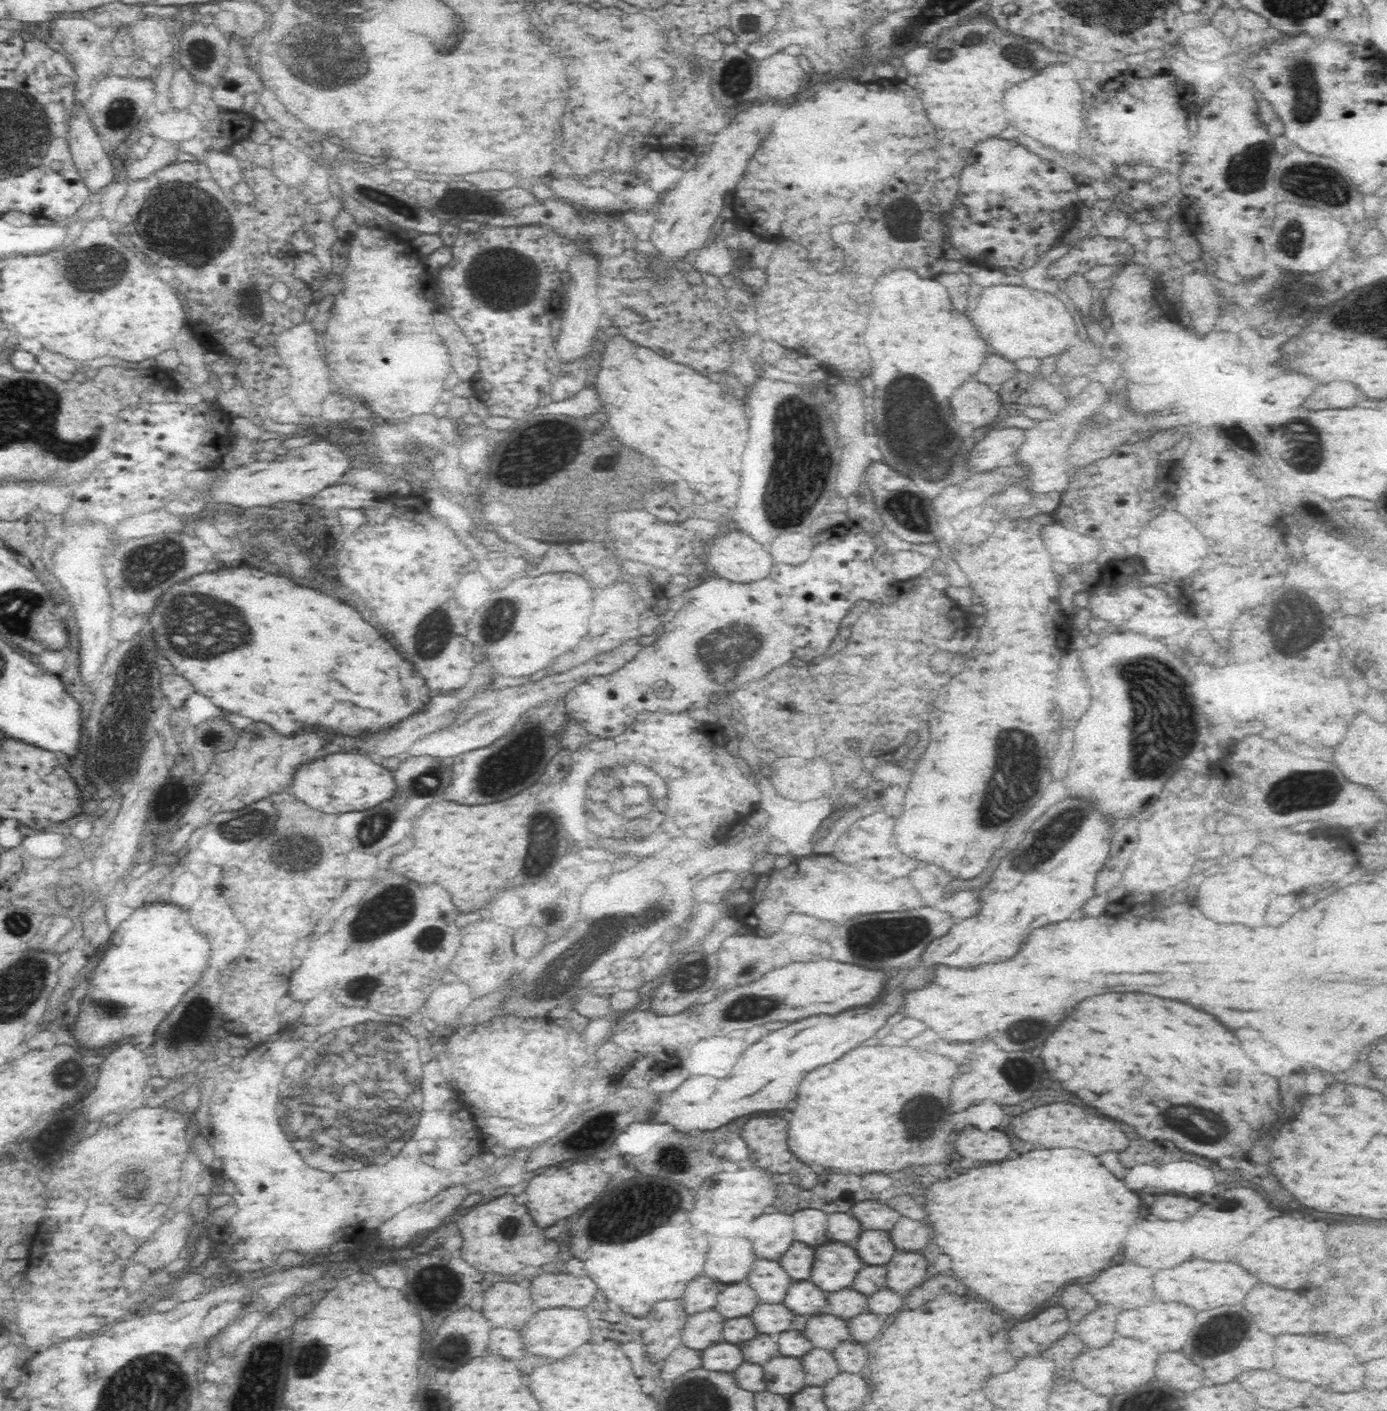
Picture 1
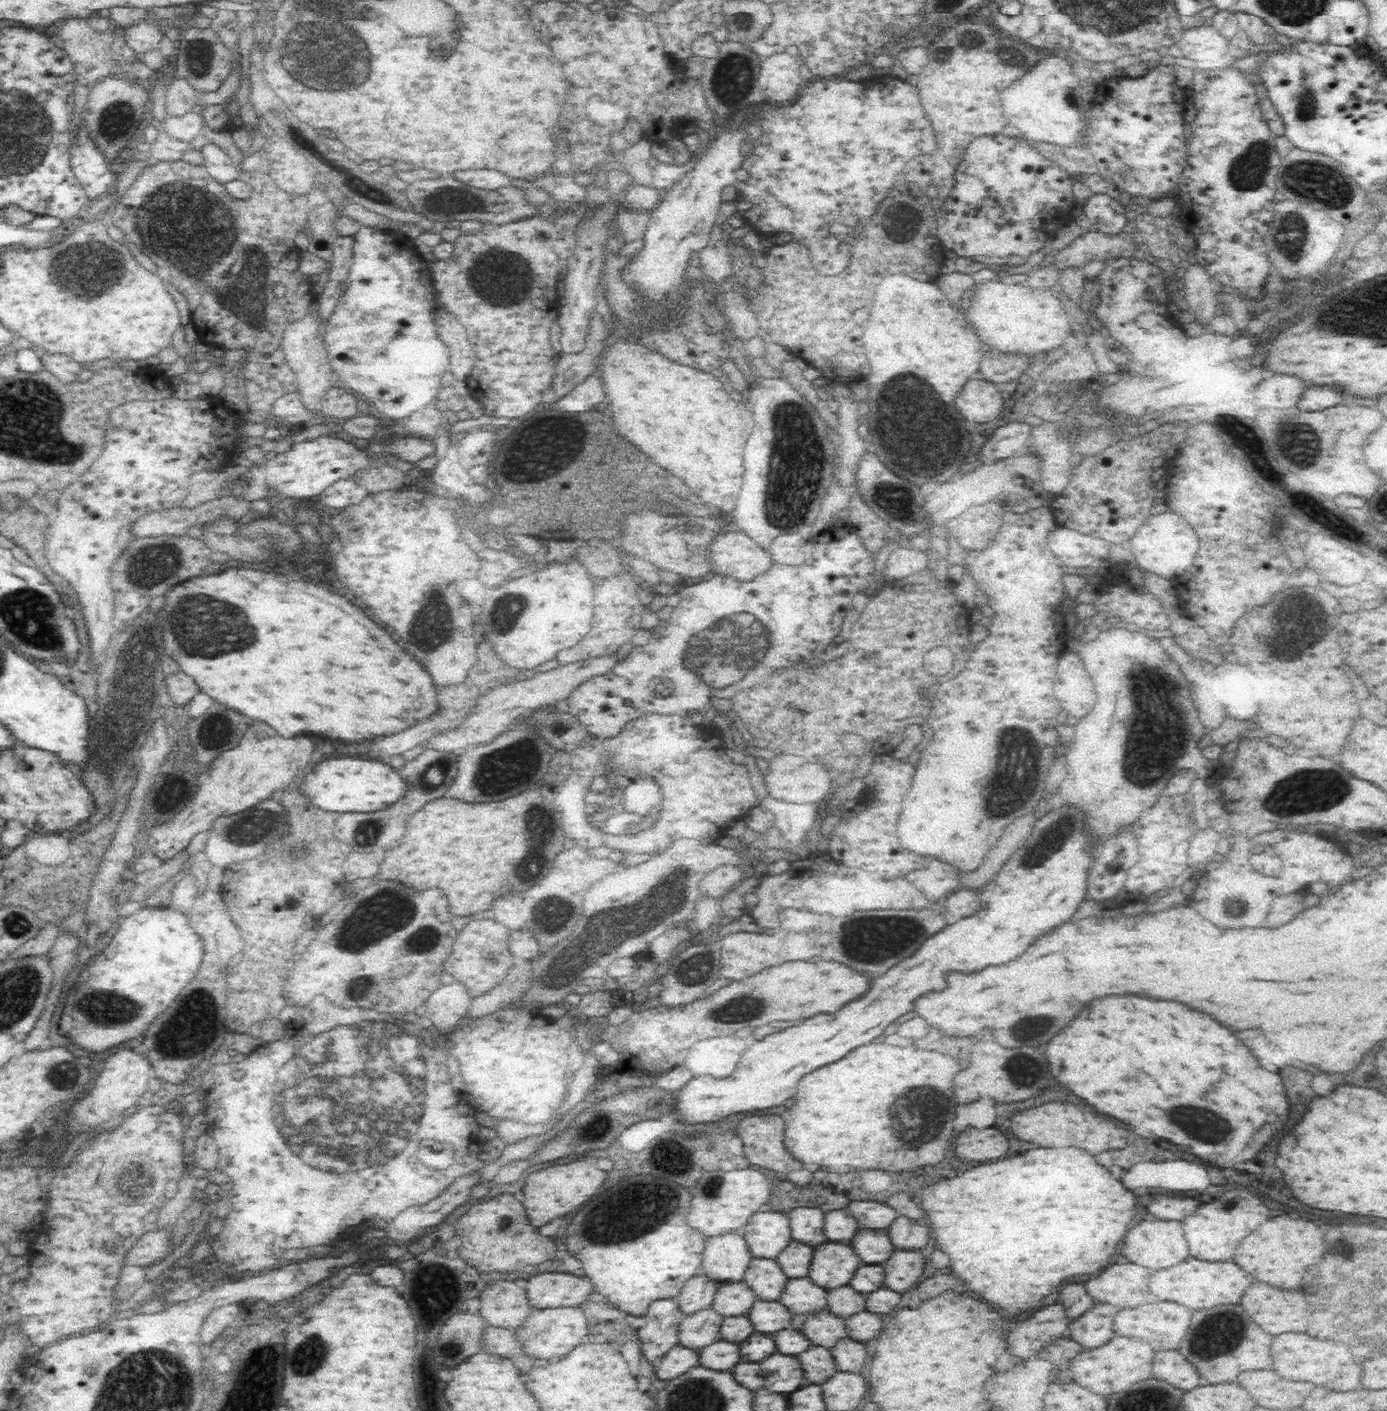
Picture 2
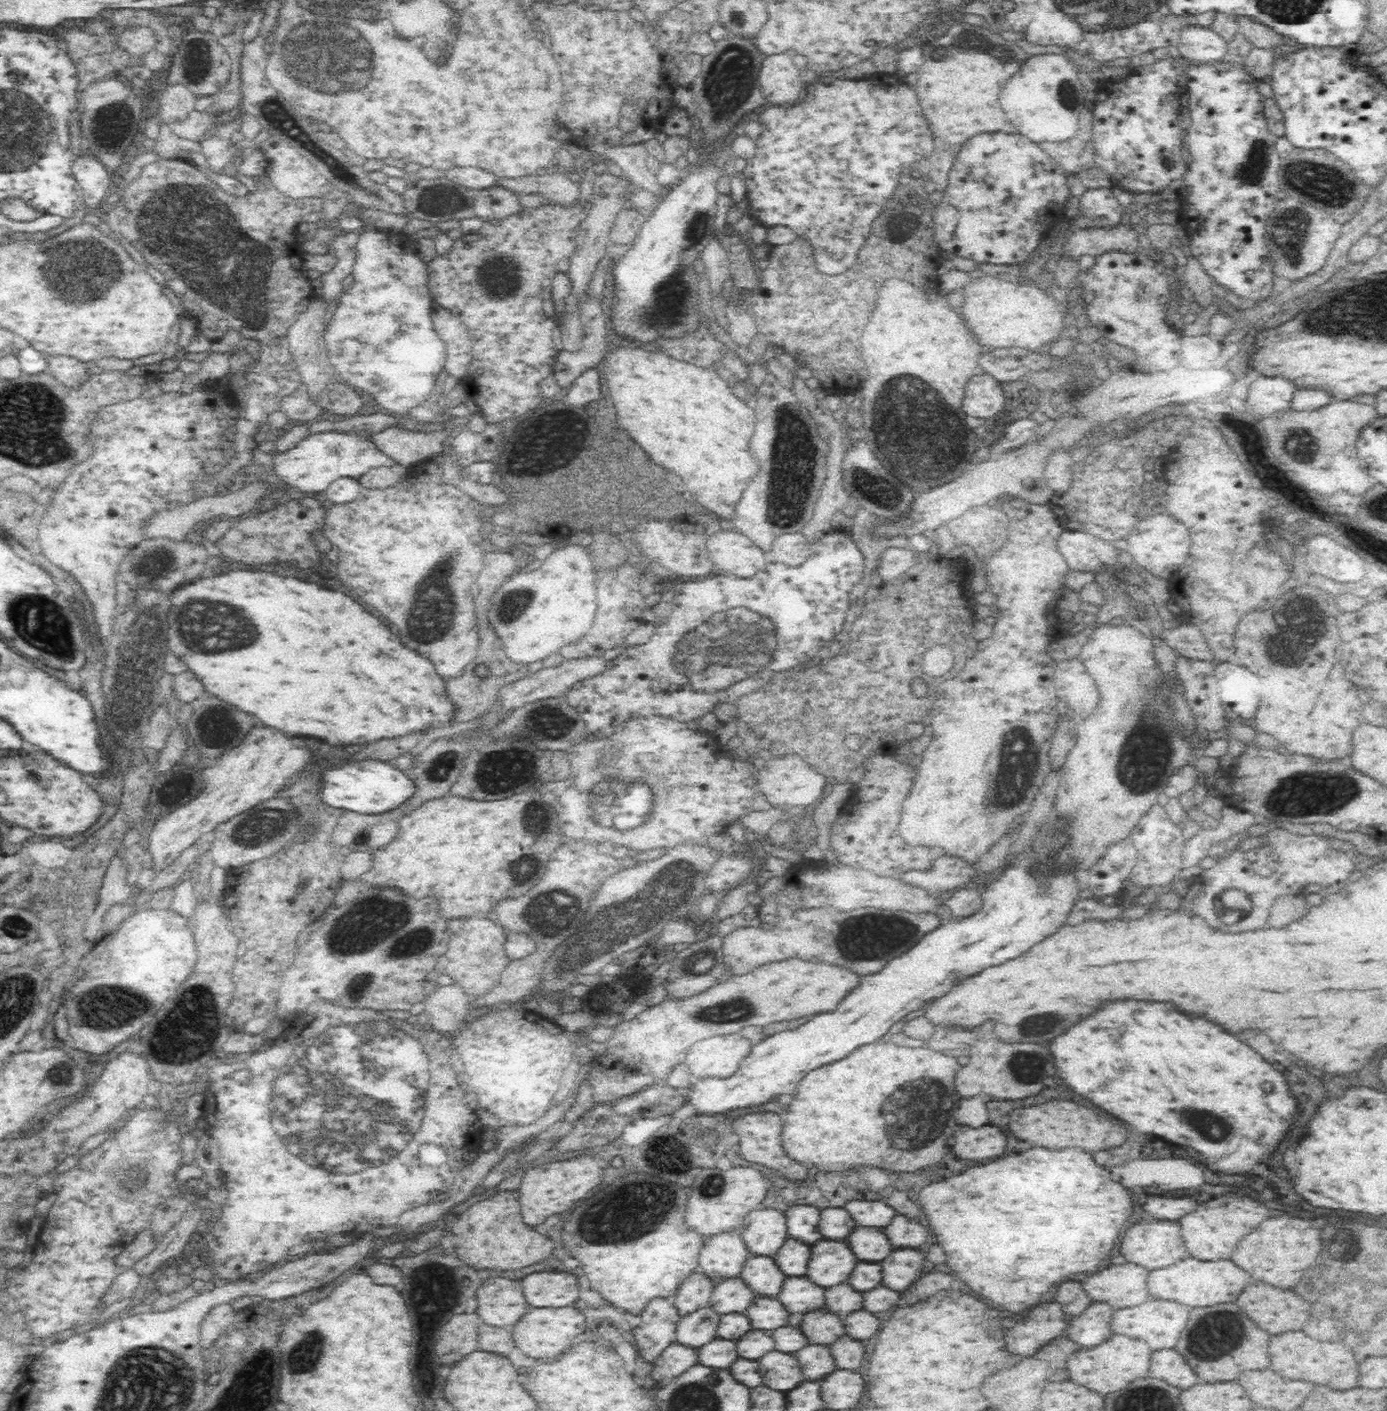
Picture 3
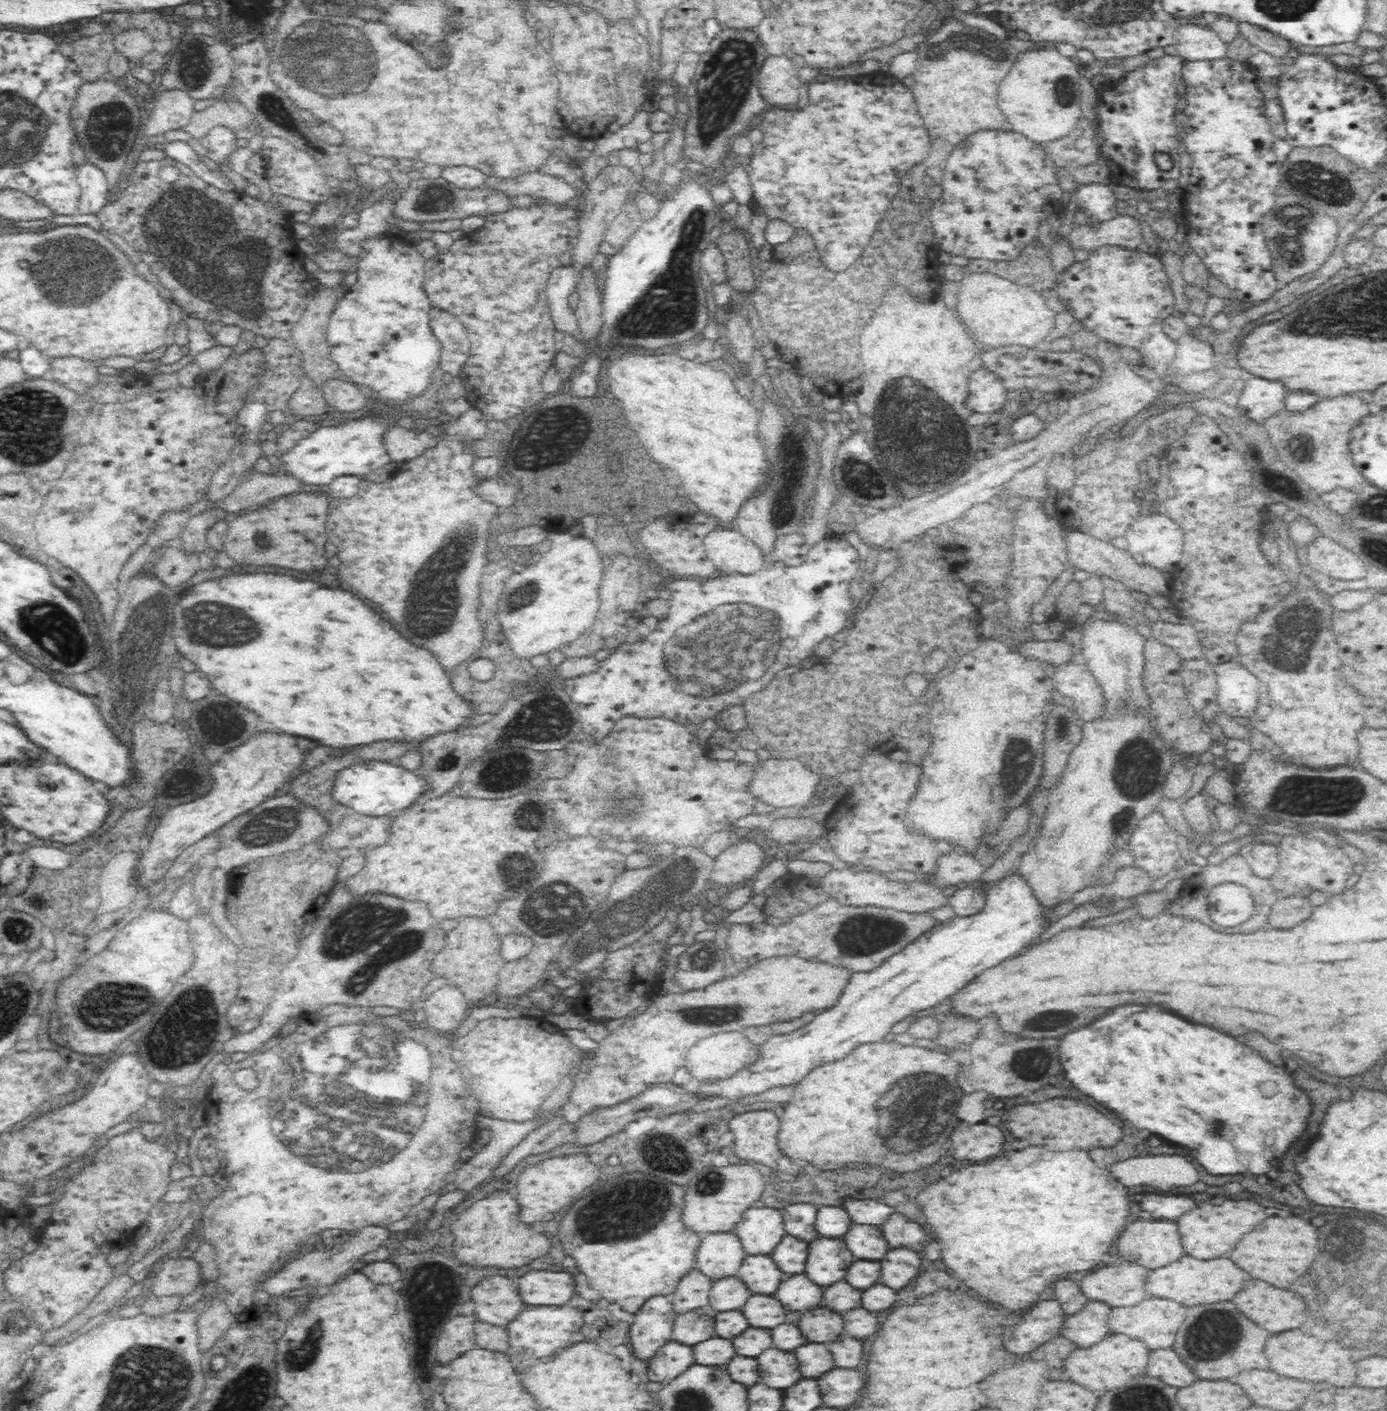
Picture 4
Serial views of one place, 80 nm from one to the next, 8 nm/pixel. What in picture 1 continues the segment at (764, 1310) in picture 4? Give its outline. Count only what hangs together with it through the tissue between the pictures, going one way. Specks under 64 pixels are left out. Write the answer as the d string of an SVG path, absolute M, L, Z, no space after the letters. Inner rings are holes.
M760 1304L749 1317L756 1324L758 1332L780 1334L780 1332L792 1328L794 1314L780 1304Z

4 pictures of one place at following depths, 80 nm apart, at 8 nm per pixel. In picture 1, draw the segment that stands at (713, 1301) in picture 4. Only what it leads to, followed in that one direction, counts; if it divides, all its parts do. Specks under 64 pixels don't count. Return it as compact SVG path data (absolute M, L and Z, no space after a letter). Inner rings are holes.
M734 1283L732 1286L726 1286L718 1294L718 1304L714 1310L718 1310L726 1318L748 1317L759 1303L760 1300L753 1288L750 1288L748 1284Z

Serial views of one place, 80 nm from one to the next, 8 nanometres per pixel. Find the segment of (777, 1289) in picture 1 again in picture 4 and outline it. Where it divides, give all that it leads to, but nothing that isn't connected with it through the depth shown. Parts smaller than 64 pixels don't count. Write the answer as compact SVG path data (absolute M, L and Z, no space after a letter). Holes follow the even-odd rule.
M747 1255L743 1260L742 1266L736 1274L742 1282L753 1292L753 1294L772 1294L776 1292L776 1288L782 1284L782 1280L786 1277L780 1271L771 1255Z

